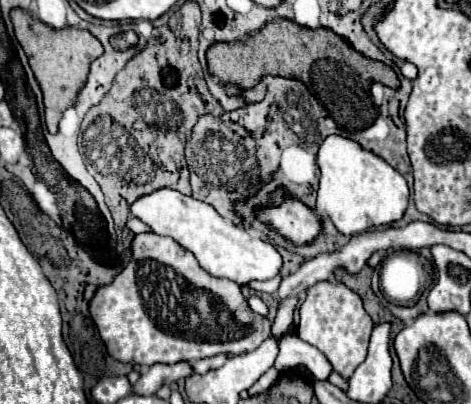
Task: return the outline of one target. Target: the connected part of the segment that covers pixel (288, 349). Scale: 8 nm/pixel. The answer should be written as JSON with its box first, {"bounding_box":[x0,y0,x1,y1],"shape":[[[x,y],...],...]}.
{"bounding_box":[277,334,331,380],"shape":[[[283,334],[281,338],[277,338],[277,342],[279,342],[279,354],[277,354],[279,372],[305,366],[313,374],[313,378],[327,380],[327,376],[331,374],[331,366],[315,346],[309,346],[295,334]]]}

